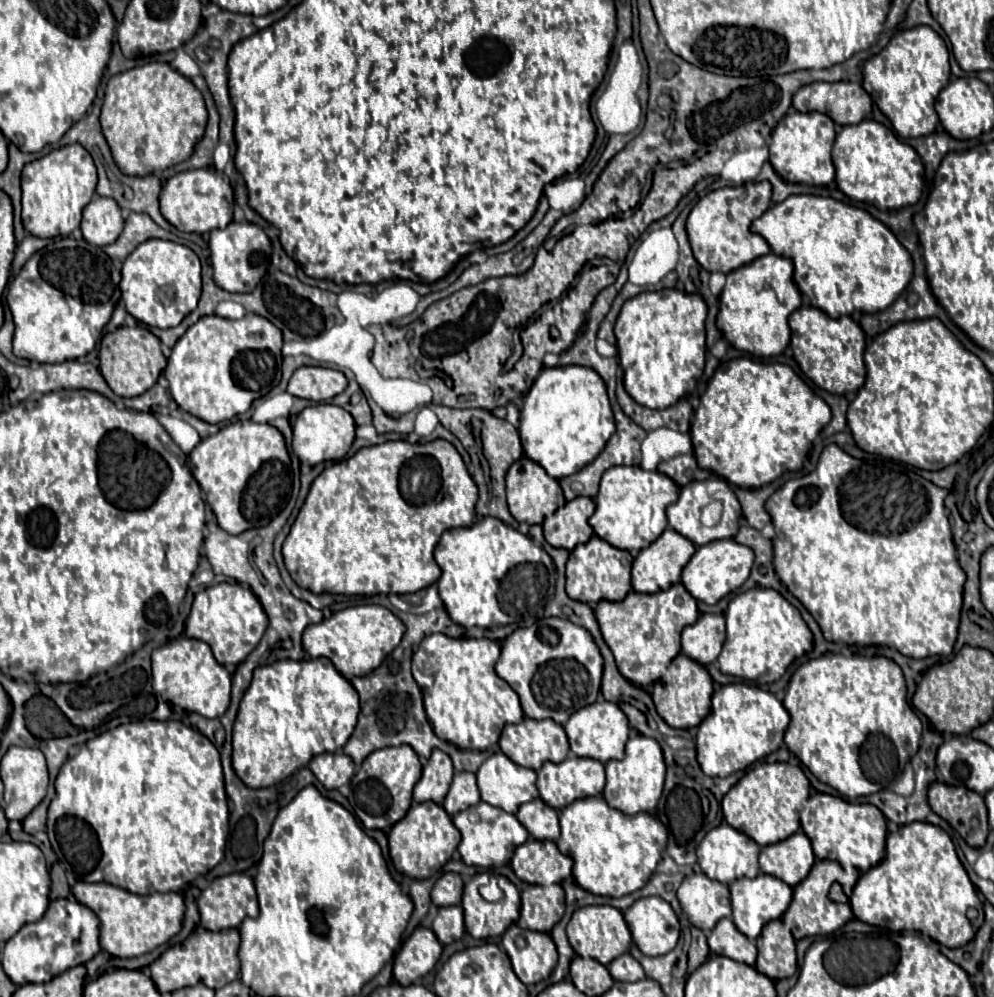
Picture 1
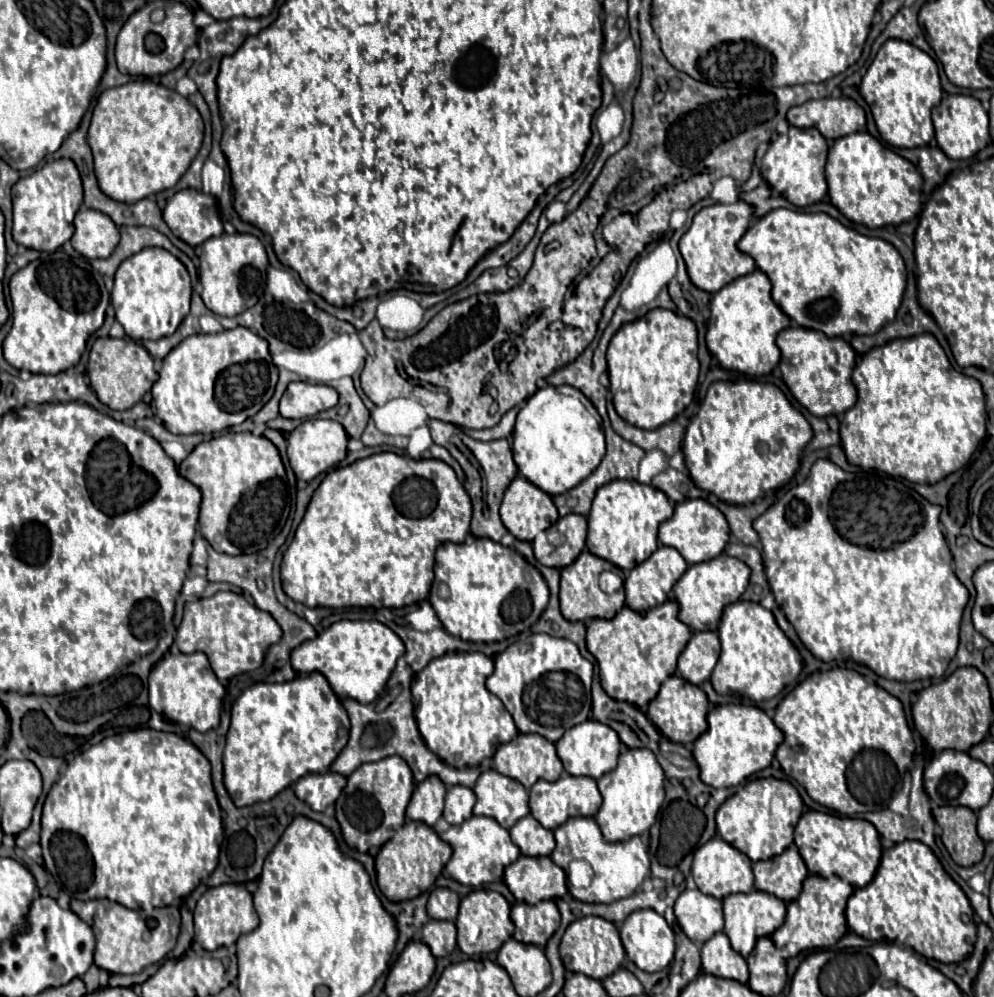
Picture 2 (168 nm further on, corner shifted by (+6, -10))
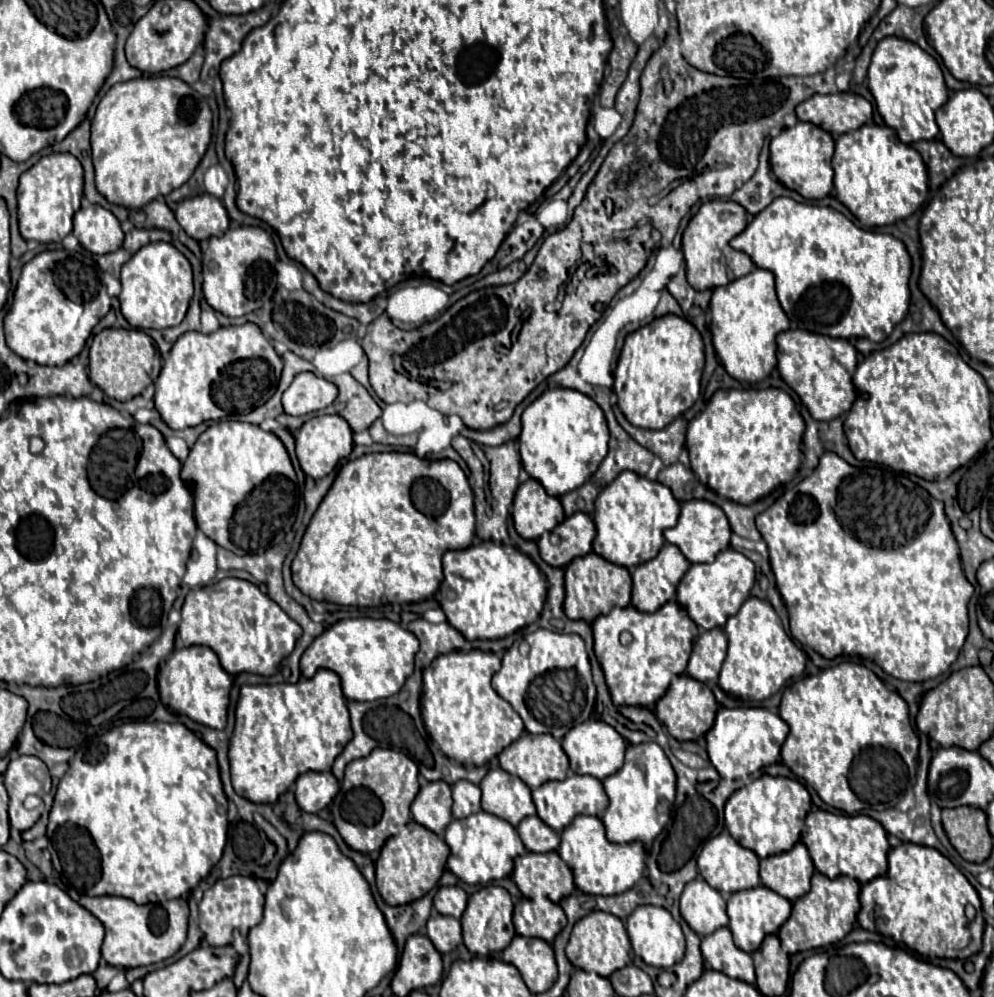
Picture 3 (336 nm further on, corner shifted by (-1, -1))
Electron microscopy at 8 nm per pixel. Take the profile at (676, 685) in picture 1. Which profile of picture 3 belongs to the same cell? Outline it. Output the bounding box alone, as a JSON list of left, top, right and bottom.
[657,676,719,740]

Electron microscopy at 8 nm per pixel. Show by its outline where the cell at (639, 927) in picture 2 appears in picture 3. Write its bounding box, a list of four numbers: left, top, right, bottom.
[625,906,685,968]

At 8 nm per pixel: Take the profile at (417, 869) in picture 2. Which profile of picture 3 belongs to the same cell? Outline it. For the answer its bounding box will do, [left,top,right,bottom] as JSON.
[375,822,449,906]

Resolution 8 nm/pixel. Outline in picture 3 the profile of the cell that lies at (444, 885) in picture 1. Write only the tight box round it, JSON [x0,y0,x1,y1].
[433,886,467,918]

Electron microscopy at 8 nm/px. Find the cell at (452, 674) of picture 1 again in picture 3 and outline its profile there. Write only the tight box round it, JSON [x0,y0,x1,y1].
[423,650,525,766]

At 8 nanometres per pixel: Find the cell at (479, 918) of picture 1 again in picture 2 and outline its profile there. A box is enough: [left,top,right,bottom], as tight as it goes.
[456,889,514,955]

